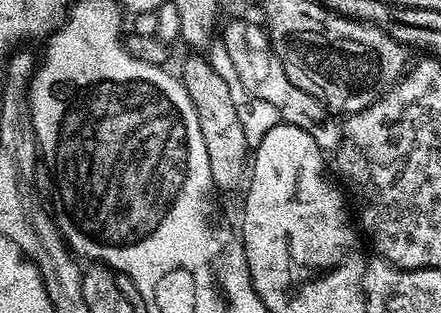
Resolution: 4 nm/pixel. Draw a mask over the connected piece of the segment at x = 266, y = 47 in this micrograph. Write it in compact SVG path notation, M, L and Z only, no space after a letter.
M238 21L228 29L224 37L224 45L228 48L228 57L232 60L232 69L240 80L248 97L262 99L262 103L271 103L278 107L281 122L293 125L309 133L322 147L328 147L336 141L336 125L332 121L320 121L326 116L324 104L314 95L302 91L302 87L294 87L290 83L290 75L286 75L286 67L282 67L282 59L272 46L272 39L268 36L265 26L251 25L248 21Z

